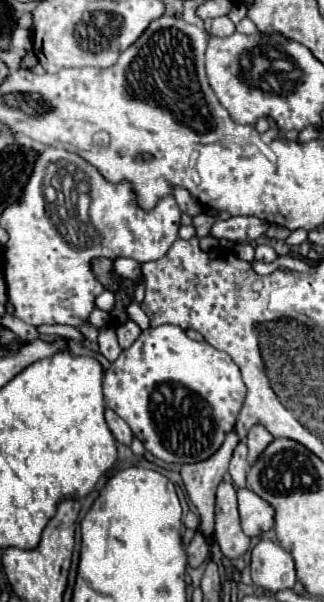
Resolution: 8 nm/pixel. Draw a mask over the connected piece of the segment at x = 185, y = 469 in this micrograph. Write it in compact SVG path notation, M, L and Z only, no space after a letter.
M231 431L225 437L223 445L217 449L217 453L213 453L209 459L181 467L181 477L187 487L187 495L193 501L193 505L199 509L199 517L201 517L199 531L203 533L203 537L209 545L215 543L215 539L213 539L215 491L227 471L231 453L237 447L237 443L239 443L239 437Z

